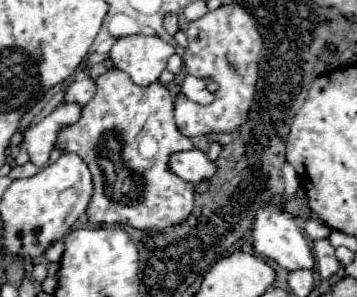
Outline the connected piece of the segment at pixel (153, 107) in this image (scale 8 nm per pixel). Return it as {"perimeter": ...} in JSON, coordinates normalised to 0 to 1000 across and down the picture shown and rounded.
{"perimeter":[[[317,232],[272,259],[272,313],[232,360],[227,401],[210,421],[176,434],[160,468],[160,488],[171,488],[182,508],[216,515],[261,582],[266,650],[244,704],[255,751],[361,758],[412,785],[451,785],[529,737],[546,697],[546,643],[529,609],[513,609],[507,596],[485,589],[485,576],[473,576],[473,522],[496,508],[535,508],[546,502],[546,481],[535,461],[518,461],[507,441],[496,441],[485,347],[490,340],[473,300],[451,279],[389,293],[361,266],[361,253],[350,253],[350,239]]]}

